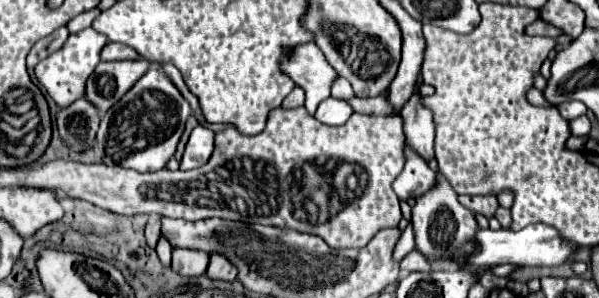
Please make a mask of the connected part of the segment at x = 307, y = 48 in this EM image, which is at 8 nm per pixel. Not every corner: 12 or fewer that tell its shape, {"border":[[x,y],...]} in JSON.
{"border":[[315,43],[295,47],[281,69],[305,89],[315,115],[339,77]]}

